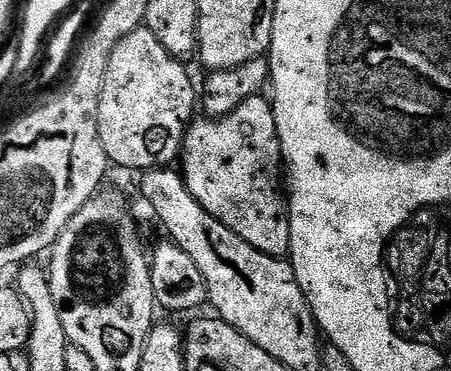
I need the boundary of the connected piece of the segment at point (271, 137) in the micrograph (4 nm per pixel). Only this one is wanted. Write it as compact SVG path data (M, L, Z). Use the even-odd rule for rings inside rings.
M260 94L252 95L243 105L239 105L230 115L214 118L209 123L194 122L185 132L183 144L183 174L185 183L189 186L189 192L211 213L211 217L218 219L227 229L231 229L247 245L259 249L276 259L288 256L289 242L291 241L291 229L285 229L288 223L279 225L279 229L265 229L265 215L281 213L281 207L287 201L287 191L284 186L275 187L275 177L283 177L283 160L281 158L281 142L275 125L275 113L273 104L268 98L261 99Z

